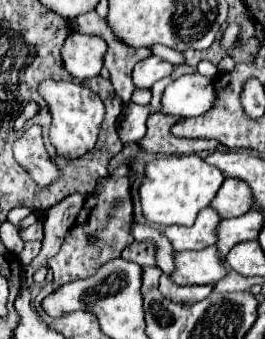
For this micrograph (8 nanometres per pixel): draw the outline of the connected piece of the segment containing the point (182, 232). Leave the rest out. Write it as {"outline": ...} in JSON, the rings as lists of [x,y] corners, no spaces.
{"outline":[[[205,207],[195,223],[191,227],[179,227],[179,225],[169,225],[165,227],[165,237],[171,241],[175,251],[187,251],[187,249],[205,249],[209,245],[215,245],[217,237],[213,229],[219,225],[217,211],[213,207]]]}

